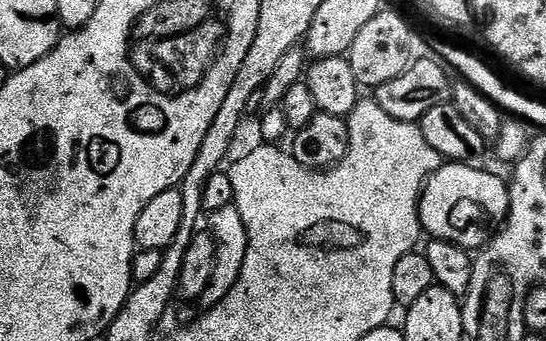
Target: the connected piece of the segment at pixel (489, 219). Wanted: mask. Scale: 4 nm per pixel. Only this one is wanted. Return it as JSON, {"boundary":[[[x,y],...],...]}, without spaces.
{"boundary":[[[446,162],[426,181],[421,206],[422,227],[433,239],[452,242],[469,252],[484,248],[510,212],[507,181],[466,162]]]}

